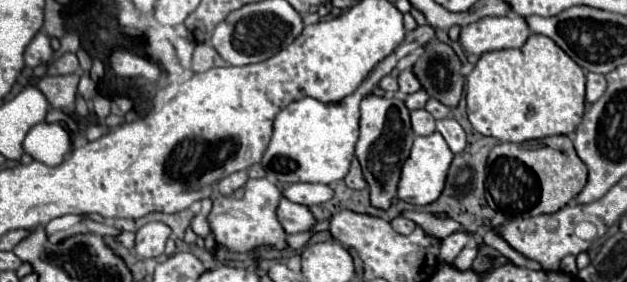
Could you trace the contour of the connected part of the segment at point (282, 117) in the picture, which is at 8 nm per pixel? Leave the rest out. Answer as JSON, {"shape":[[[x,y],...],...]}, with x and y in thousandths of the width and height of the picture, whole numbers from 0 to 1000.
{"shape":[[[686,89],[663,96],[648,117],[648,138],[616,202],[609,209],[590,266],[577,287],[577,301],[539,365],[510,365],[498,344],[463,365],[450,387],[437,422],[437,472],[431,514],[418,557],[418,592],[424,599],[424,628],[434,649],[514,649],[526,656],[552,628],[558,599],[558,571],[565,557],[565,514],[571,500],[571,422],[574,422],[574,351],[603,301],[603,287],[619,266],[635,209],[657,188],[667,167],[676,167],[686,138],[692,138],[692,103]]]}

